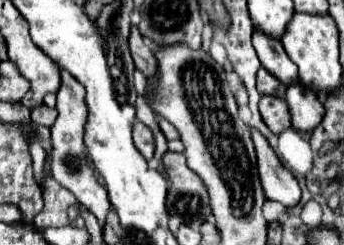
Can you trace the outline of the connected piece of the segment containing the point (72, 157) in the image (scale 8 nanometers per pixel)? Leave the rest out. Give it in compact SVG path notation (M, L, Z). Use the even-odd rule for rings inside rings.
M65 69L63 73L63 85L57 91L57 111L59 117L55 125L51 127L51 177L65 189L69 189L75 199L89 209L99 223L105 223L107 213L111 209L109 197L105 193L105 187L97 181L97 173L93 167L93 161L87 155L85 143L83 143L83 133L87 125L87 103L85 103L85 89L81 89L81 83L75 77L69 77Z

